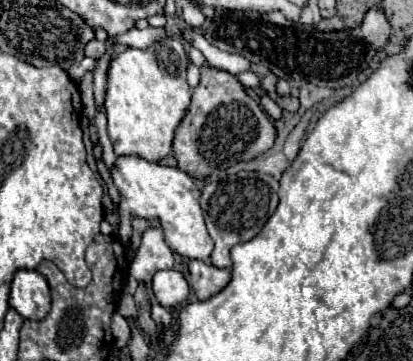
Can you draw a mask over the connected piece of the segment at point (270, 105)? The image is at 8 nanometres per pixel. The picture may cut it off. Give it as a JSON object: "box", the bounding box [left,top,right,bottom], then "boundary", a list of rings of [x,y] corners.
{"box":[261,96,283,120],"boundary":[[[261,96],[261,104],[263,104],[263,108],[267,110],[267,114],[269,114],[273,120],[281,120],[281,118],[283,118],[283,110],[281,110],[269,96]]]}

